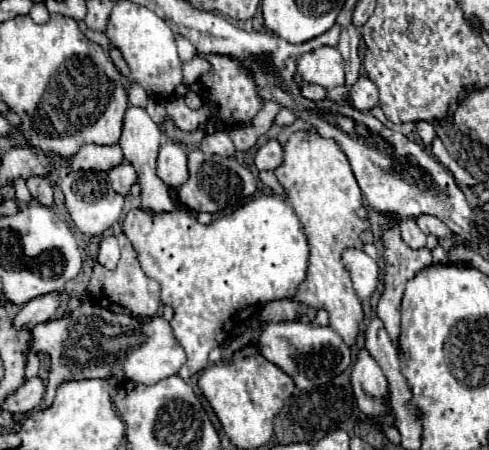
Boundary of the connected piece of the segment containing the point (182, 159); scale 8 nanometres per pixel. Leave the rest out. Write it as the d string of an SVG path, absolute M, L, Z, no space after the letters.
M165 142L159 148L157 176L171 188L179 188L189 178L187 172L187 152L183 144Z

